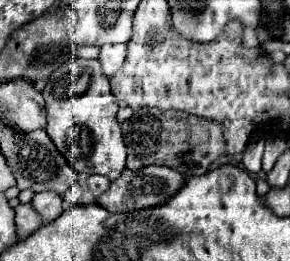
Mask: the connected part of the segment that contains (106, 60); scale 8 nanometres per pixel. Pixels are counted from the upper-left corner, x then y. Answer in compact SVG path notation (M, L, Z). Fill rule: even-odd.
M123 43L121 45L103 45L101 55L99 55L103 73L107 77L111 77L123 65L125 55L127 55L127 45L123 45Z

